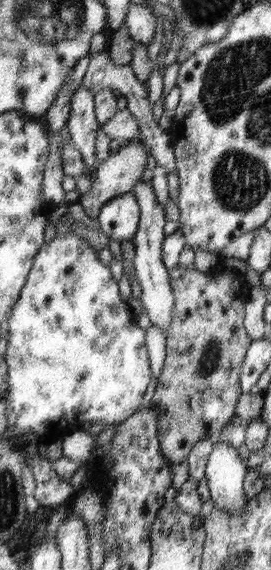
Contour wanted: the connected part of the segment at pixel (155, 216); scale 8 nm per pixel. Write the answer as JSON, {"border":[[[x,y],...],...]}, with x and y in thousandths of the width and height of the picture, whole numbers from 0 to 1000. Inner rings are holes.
{"border":[[[524,311],[498,325],[491,340],[509,351],[509,360],[524,361],[524,388],[487,423],[498,437],[498,451],[491,451],[494,481],[506,484],[506,493],[513,493],[524,507],[520,537],[539,542],[561,570],[590,574],[616,591],[631,554],[638,554],[642,518],[620,472],[598,456],[601,421],[616,414],[605,405],[609,391],[616,391],[609,368],[572,344],[561,321],[542,321]]]}

